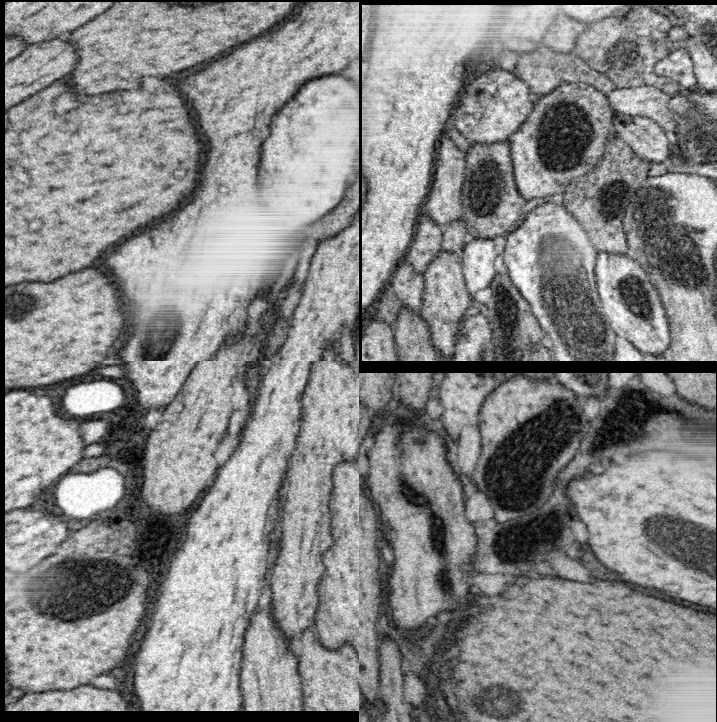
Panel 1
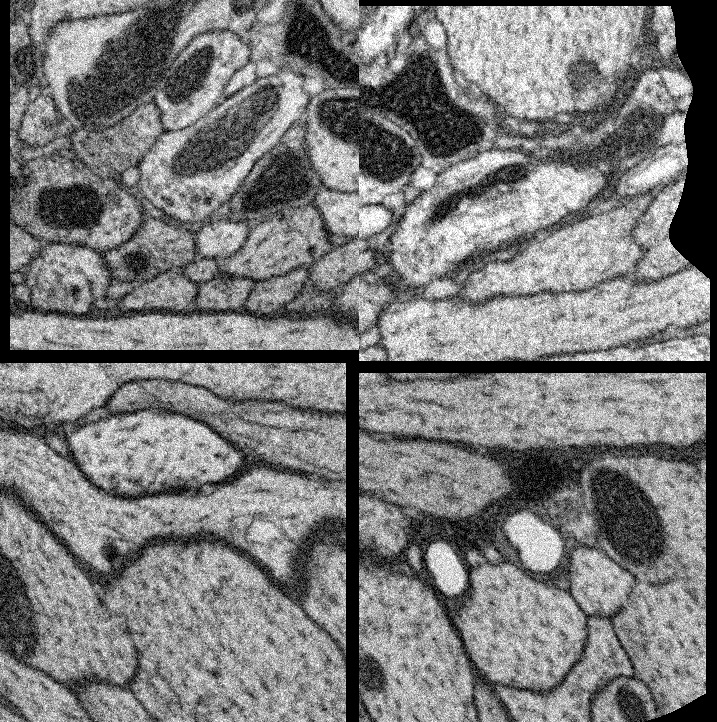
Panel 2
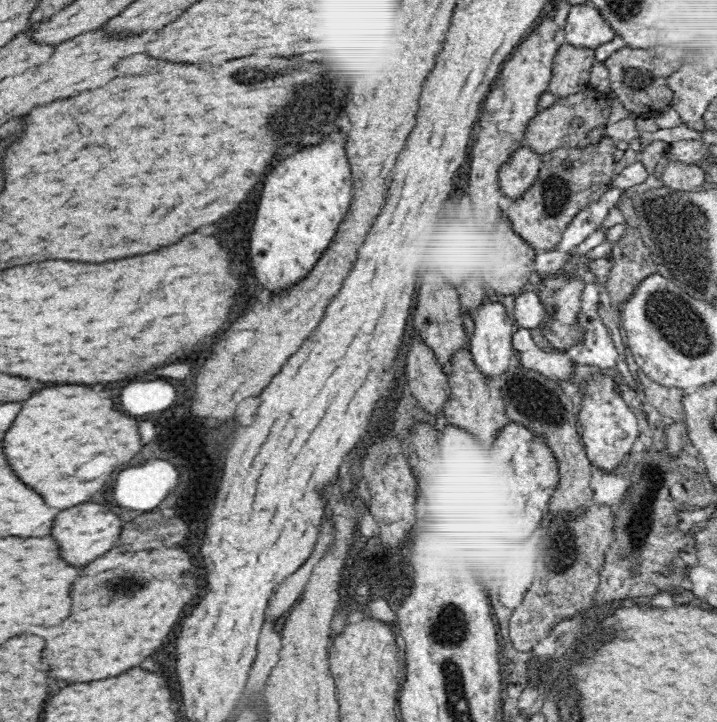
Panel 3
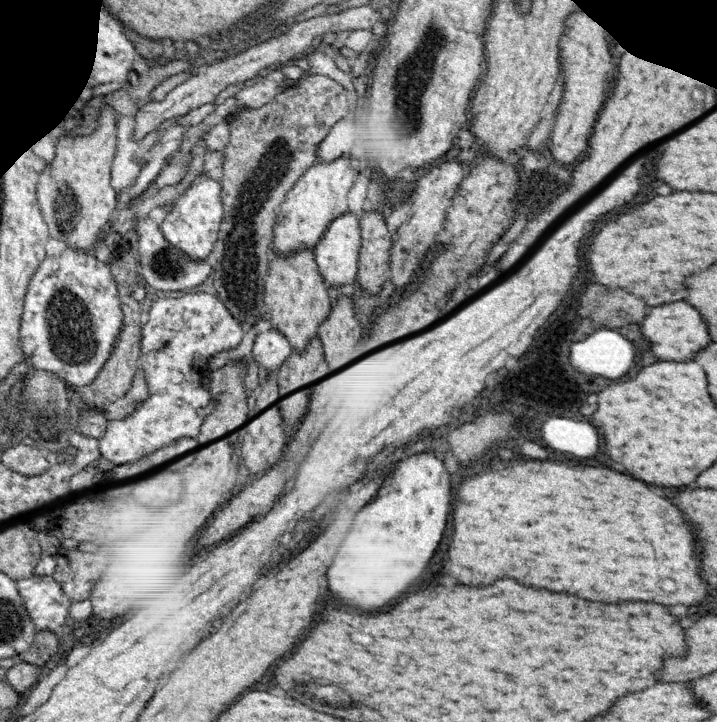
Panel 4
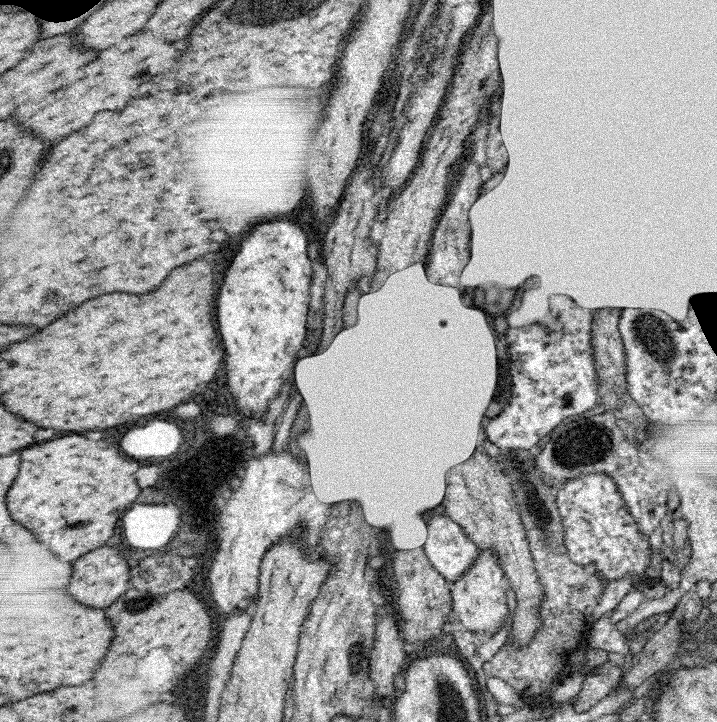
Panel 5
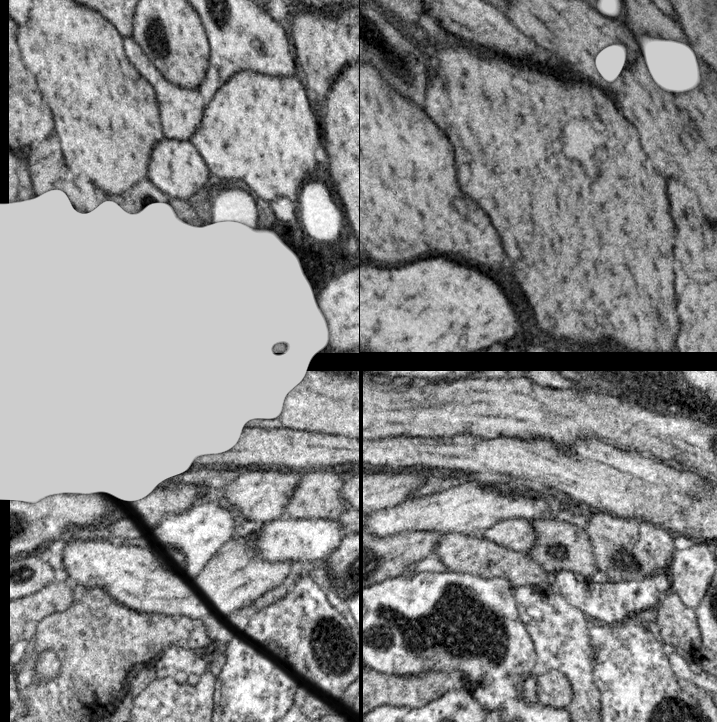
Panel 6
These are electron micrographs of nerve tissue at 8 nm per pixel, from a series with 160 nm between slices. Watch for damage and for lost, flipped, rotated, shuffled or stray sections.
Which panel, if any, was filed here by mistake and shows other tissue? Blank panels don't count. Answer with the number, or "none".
none

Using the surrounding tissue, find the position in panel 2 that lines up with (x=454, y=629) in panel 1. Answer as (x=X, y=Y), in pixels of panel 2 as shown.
(x=530, y=164)

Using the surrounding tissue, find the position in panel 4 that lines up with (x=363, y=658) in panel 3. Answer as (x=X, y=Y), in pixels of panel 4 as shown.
(x=500, y=141)

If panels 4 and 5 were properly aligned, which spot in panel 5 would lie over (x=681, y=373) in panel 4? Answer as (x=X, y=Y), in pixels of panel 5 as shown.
(x=59, y=552)

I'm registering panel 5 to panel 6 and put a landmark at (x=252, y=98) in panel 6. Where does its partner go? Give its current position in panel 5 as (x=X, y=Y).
(x=52, y=491)

